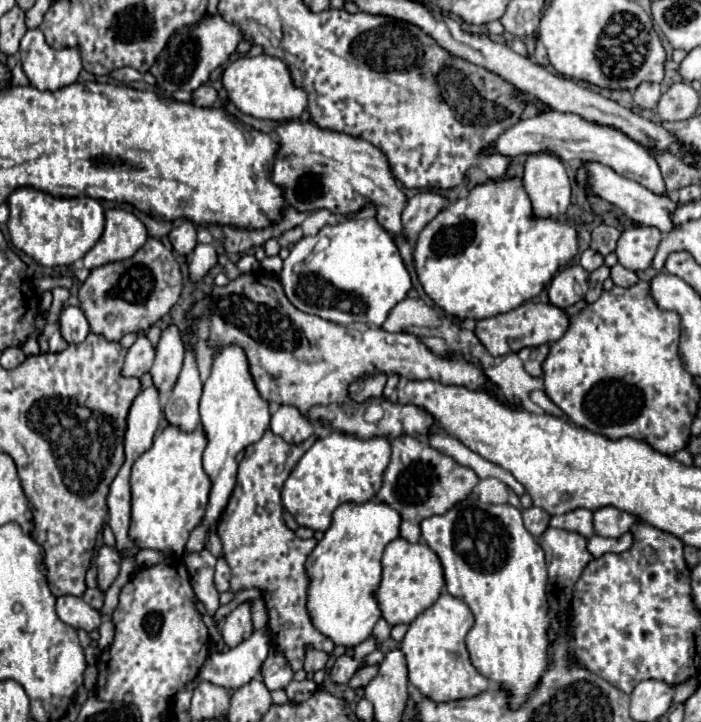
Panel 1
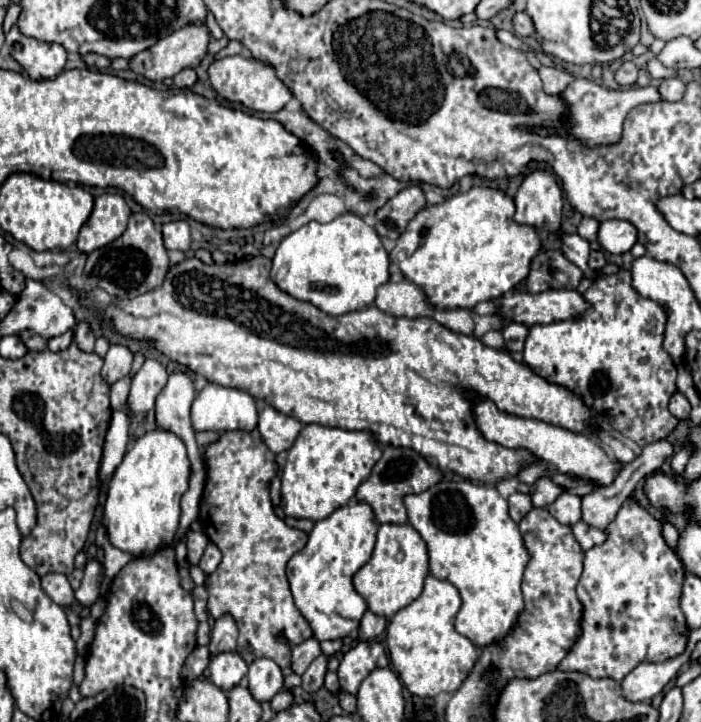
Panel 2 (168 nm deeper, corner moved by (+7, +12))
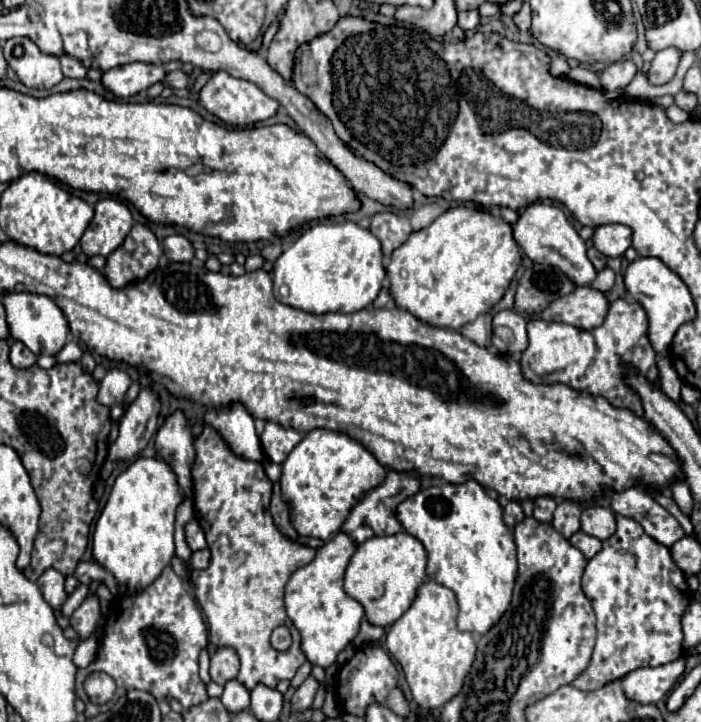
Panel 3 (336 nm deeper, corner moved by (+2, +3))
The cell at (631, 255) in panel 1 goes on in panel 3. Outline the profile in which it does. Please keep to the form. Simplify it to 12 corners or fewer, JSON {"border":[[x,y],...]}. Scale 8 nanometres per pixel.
{"border":[[600,225],[592,237],[606,257],[622,257],[632,245],[626,225]]}

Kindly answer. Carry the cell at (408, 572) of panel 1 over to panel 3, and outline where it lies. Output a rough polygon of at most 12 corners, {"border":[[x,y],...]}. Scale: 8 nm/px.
{"border":[[406,531],[372,537],[344,589],[372,625],[414,603],[428,553]]}

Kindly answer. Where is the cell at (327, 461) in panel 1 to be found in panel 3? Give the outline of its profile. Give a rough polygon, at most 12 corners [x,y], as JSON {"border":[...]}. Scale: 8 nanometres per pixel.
{"border":[[314,429],[282,465],[300,535],[326,541],[386,469],[346,433]]}

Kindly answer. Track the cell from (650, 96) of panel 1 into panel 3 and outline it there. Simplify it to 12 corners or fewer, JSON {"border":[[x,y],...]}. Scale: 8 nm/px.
{"border":[[618,61],[600,73],[606,89],[624,89],[638,69],[634,63]]}

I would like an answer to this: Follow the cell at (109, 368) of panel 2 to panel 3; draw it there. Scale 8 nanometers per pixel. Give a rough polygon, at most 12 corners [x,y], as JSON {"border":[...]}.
{"border":[[110,369],[100,381],[98,401],[116,405],[124,401],[130,377]]}

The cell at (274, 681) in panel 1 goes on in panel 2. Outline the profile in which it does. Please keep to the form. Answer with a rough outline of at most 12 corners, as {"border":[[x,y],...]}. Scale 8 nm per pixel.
{"border":[[269,658],[249,666],[249,692],[269,702],[283,690],[283,674]]}

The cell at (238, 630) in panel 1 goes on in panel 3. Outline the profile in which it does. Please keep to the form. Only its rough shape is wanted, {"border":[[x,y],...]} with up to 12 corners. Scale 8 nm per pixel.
{"border":[[220,647],[210,659],[210,677],[218,685],[236,677],[240,657]]}

